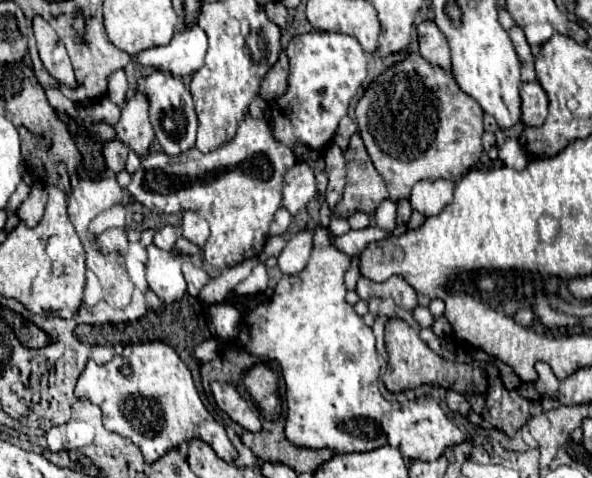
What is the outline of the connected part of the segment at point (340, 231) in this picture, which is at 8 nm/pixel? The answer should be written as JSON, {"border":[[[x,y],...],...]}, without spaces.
{"border":[[[331,216],[331,224],[329,224],[329,230],[333,236],[343,236],[351,230],[349,222],[345,218],[339,218],[339,216]]]}

